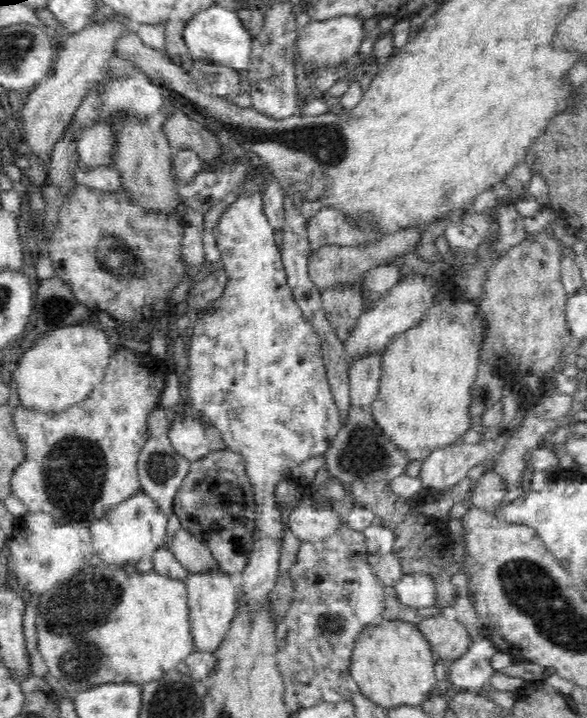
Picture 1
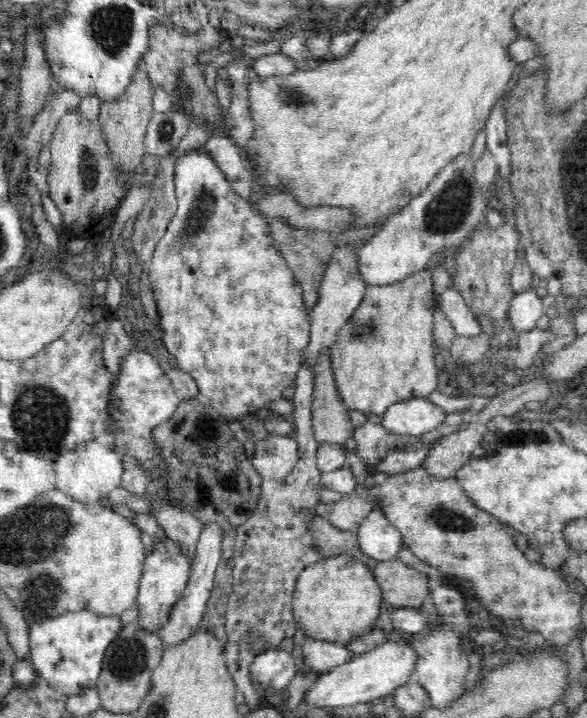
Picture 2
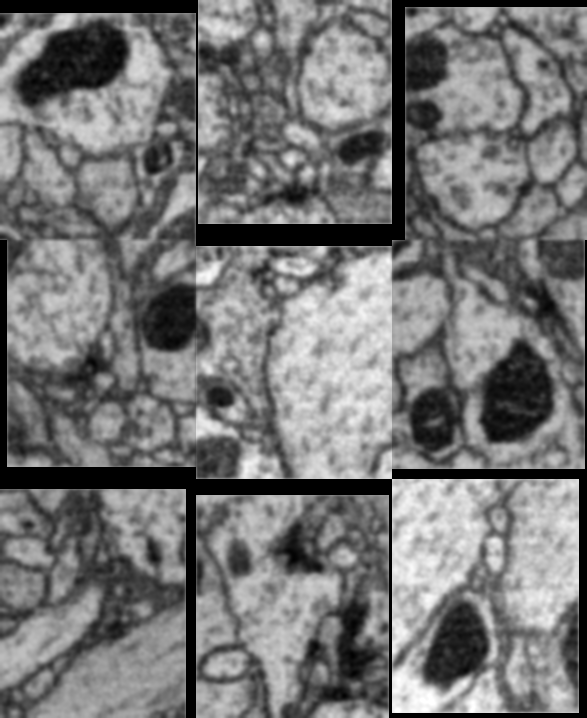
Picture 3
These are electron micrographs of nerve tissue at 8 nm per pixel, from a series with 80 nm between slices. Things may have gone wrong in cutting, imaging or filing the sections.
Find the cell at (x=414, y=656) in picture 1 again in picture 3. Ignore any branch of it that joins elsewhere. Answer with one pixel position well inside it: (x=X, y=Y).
(x=345, y=76)

